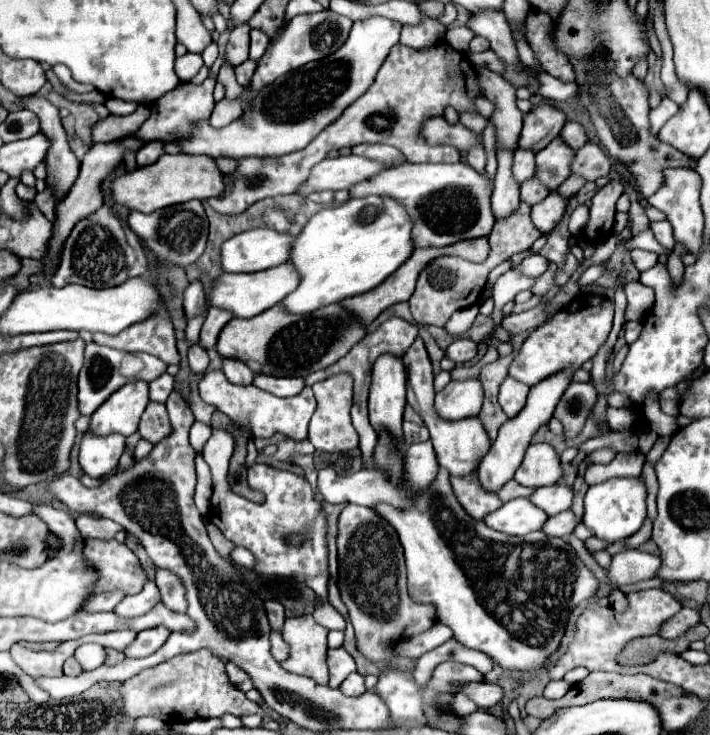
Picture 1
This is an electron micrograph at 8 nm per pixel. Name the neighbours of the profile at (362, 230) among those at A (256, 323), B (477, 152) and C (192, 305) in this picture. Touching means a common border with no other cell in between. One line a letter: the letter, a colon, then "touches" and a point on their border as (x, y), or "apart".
A: touches (308, 311)
B: apart
C: apart

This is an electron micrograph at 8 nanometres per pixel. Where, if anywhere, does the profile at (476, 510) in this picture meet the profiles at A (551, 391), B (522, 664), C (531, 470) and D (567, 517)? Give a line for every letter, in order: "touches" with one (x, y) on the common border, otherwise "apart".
A: touches (482, 485)
B: touches (460, 503)
C: apart
D: apart

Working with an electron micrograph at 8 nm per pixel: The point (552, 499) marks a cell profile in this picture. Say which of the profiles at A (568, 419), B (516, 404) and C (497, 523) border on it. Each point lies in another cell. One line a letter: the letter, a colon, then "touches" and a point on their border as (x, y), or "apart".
A: apart
B: apart
C: touches (538, 507)

